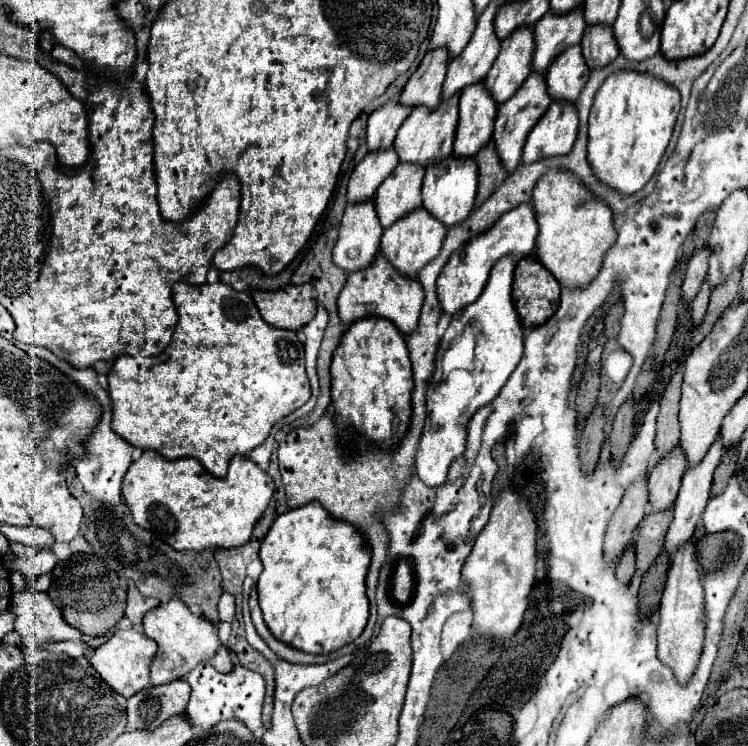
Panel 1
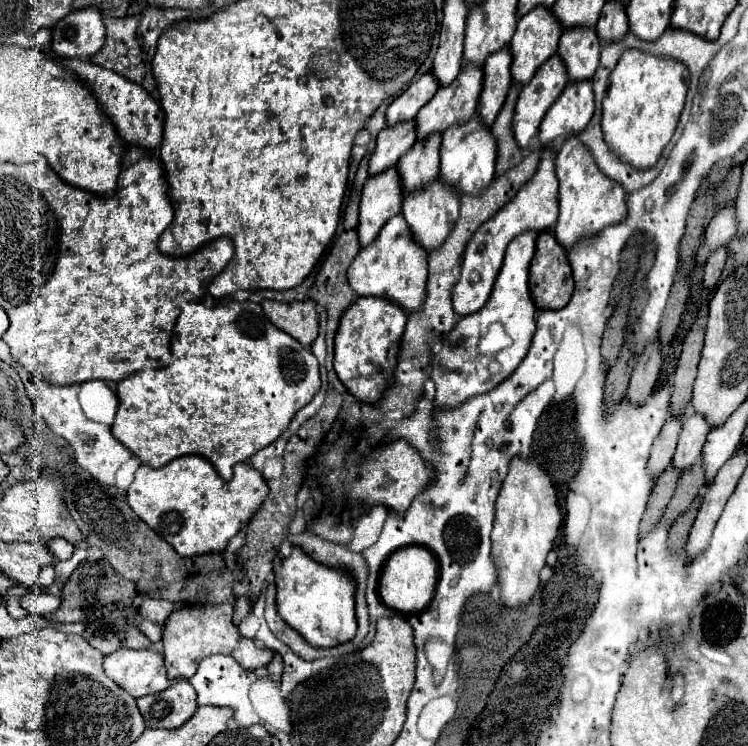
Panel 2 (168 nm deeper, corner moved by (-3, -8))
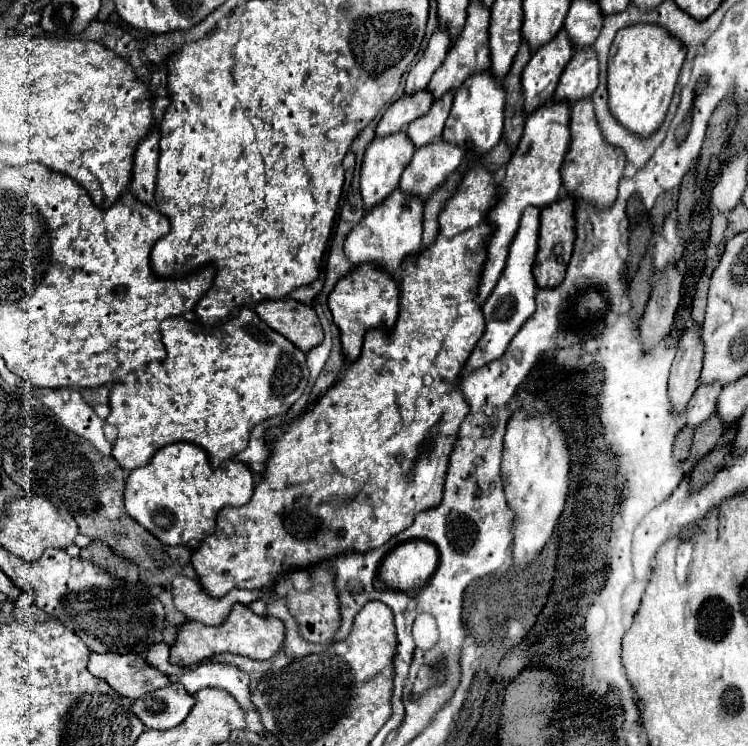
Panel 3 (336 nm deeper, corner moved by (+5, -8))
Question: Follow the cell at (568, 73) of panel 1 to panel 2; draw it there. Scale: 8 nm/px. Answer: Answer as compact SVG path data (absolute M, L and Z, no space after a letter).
M572 27L562 33L558 55L566 63L570 81L594 77L600 59L600 47L602 43L596 37L596 29Z

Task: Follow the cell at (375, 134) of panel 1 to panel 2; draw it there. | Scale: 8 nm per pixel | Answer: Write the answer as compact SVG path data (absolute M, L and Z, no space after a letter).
M430 71L424 73L388 107L386 111L388 125L394 125L398 121L410 121L412 117L416 117L420 107L424 107L434 97L438 87L440 87L440 81L436 81L436 77Z

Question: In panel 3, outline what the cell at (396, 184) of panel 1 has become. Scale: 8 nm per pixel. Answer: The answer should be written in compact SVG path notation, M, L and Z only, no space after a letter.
M452 93L444 95L440 101L436 101L430 107L430 111L424 117L420 117L420 119L412 121L412 125L408 125L406 135L416 149L424 147L424 145L430 145L432 141L436 141L442 135L444 121L446 121L446 117L450 113L450 107L452 107L452 99L454 99Z

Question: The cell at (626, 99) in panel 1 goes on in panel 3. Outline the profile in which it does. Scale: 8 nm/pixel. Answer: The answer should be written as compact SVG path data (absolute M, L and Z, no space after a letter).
M658 25L620 29L608 57L608 109L612 117L640 139L652 137L664 123L676 79L686 59L686 47Z

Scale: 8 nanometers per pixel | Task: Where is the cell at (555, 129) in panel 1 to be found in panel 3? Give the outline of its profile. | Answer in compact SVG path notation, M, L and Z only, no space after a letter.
M594 49L574 53L556 87L556 101L578 101L590 97L598 87L598 61Z

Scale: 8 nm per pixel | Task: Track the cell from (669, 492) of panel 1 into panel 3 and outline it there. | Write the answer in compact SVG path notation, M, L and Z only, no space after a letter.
M712 383L712 385L700 385L692 399L686 405L686 417L684 417L684 427L690 429L698 429L702 425L702 421L706 421L714 409L716 409L716 399L722 391L720 383Z

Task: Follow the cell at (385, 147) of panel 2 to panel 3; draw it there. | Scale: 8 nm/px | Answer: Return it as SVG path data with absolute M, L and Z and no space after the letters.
M426 89L414 93L414 95L404 95L398 101L394 101L382 119L376 125L376 137L388 137L392 133L404 131L416 117L422 117L422 113L428 113L432 105L432 97L426 93Z

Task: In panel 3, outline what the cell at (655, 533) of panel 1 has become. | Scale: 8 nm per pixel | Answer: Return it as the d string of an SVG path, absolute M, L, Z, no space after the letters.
M712 413L712 417L708 421L704 421L700 425L700 429L696 429L696 433L694 433L692 447L690 447L690 459L702 459L704 455L708 455L714 449L718 437L722 435L722 429L724 427L722 427L720 419L716 417L716 413Z

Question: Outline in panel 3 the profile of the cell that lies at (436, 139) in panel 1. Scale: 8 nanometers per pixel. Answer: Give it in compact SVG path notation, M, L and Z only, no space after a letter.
M472 1L468 5L468 19L466 19L466 25L464 25L460 37L456 39L456 43L448 51L448 57L442 63L442 67L432 75L432 81L428 83L428 93L432 93L434 101L444 97L444 93L458 91L464 85L464 81L468 77L472 77L472 73L484 73L484 69L490 67L490 57L488 57L488 53L490 53L488 51L488 23L490 23L490 11L484 9L478 1Z

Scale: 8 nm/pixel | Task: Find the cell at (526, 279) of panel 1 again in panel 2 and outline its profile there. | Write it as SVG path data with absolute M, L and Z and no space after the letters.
M542 231L530 265L530 291L540 309L562 309L574 291L568 253L552 231Z

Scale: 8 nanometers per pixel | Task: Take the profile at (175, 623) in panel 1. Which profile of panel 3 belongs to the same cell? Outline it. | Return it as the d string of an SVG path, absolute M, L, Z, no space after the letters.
M236 603L228 619L218 627L206 627L198 621L184 621L178 627L176 641L170 647L170 663L188 667L220 653L232 653L232 655L242 655L256 661L268 661L280 651L282 641L284 641L282 621L272 619L272 617L258 617L250 611L250 607Z

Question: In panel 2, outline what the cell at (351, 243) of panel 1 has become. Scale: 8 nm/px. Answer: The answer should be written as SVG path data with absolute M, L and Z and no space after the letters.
M396 167L386 169L384 173L370 175L362 189L362 201L360 201L360 225L358 225L358 237L360 245L368 245L376 239L384 223L398 215L402 209L402 183L400 173Z

